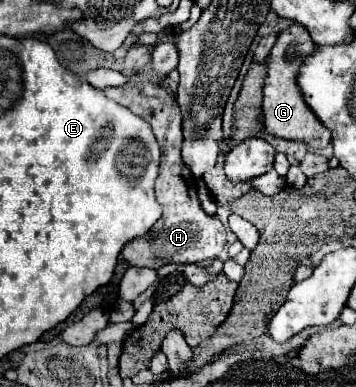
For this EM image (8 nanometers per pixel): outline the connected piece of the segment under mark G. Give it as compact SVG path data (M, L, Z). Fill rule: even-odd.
M291 24L287 30L283 30L277 36L277 42L269 54L267 62L267 78L265 78L265 88L263 88L263 124L265 132L283 140L299 140L307 146L313 148L325 148L331 142L329 130L315 118L315 114L309 110L309 106L303 102L303 96L297 88L295 74L297 74L297 64L303 62L313 50L315 42L311 40L309 32L303 26Z

